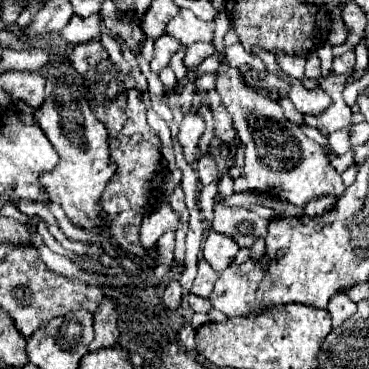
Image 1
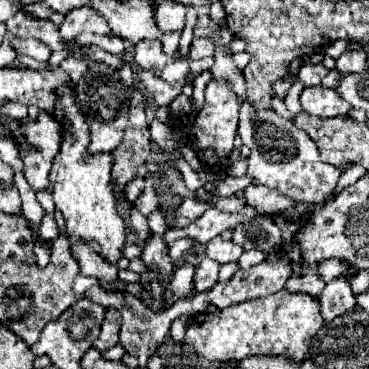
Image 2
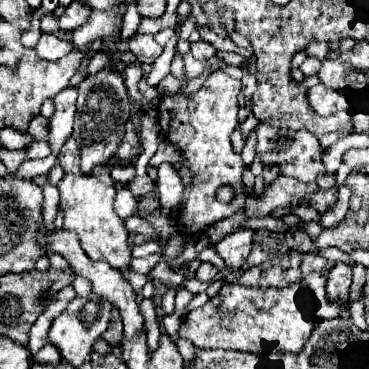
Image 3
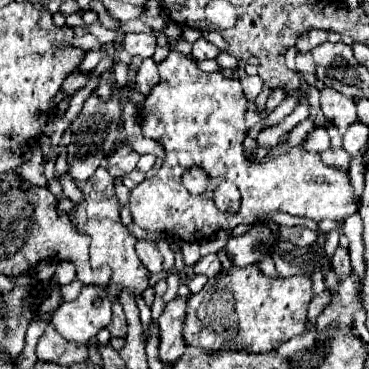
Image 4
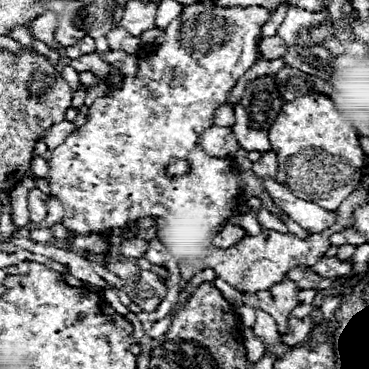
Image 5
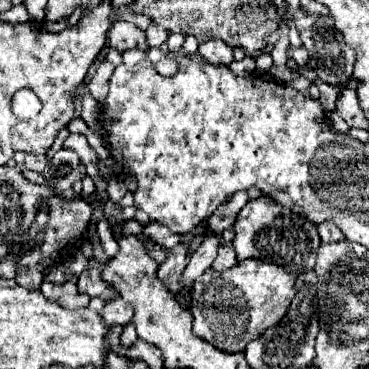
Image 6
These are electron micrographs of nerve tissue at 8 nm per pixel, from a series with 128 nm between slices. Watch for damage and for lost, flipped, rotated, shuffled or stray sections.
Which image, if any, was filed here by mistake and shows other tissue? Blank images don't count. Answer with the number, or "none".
none

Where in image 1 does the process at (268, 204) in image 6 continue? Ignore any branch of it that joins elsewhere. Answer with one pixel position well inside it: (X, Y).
(220, 250)

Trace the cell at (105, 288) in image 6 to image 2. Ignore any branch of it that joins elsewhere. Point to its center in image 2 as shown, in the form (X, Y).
(65, 341)

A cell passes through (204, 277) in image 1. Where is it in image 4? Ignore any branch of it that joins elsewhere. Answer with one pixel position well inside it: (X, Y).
(210, 266)

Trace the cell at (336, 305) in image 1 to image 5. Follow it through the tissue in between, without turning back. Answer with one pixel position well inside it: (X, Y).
(274, 47)

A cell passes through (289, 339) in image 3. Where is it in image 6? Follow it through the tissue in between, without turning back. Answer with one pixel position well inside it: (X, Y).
(231, 308)

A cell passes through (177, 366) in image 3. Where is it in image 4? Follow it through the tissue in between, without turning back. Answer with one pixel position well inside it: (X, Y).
(171, 325)

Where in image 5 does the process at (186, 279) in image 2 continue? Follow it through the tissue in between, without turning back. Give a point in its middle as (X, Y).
(228, 236)

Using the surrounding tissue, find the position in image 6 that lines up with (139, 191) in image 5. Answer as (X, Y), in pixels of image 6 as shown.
(170, 141)

